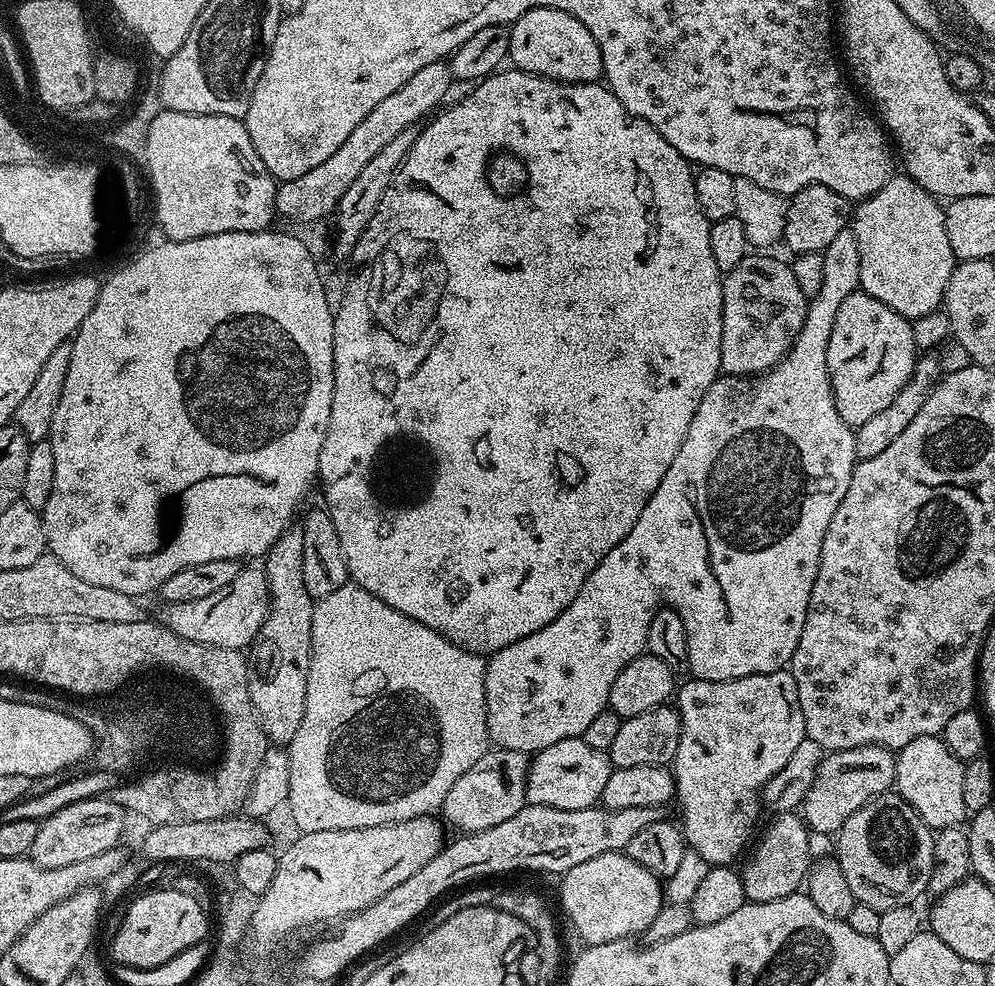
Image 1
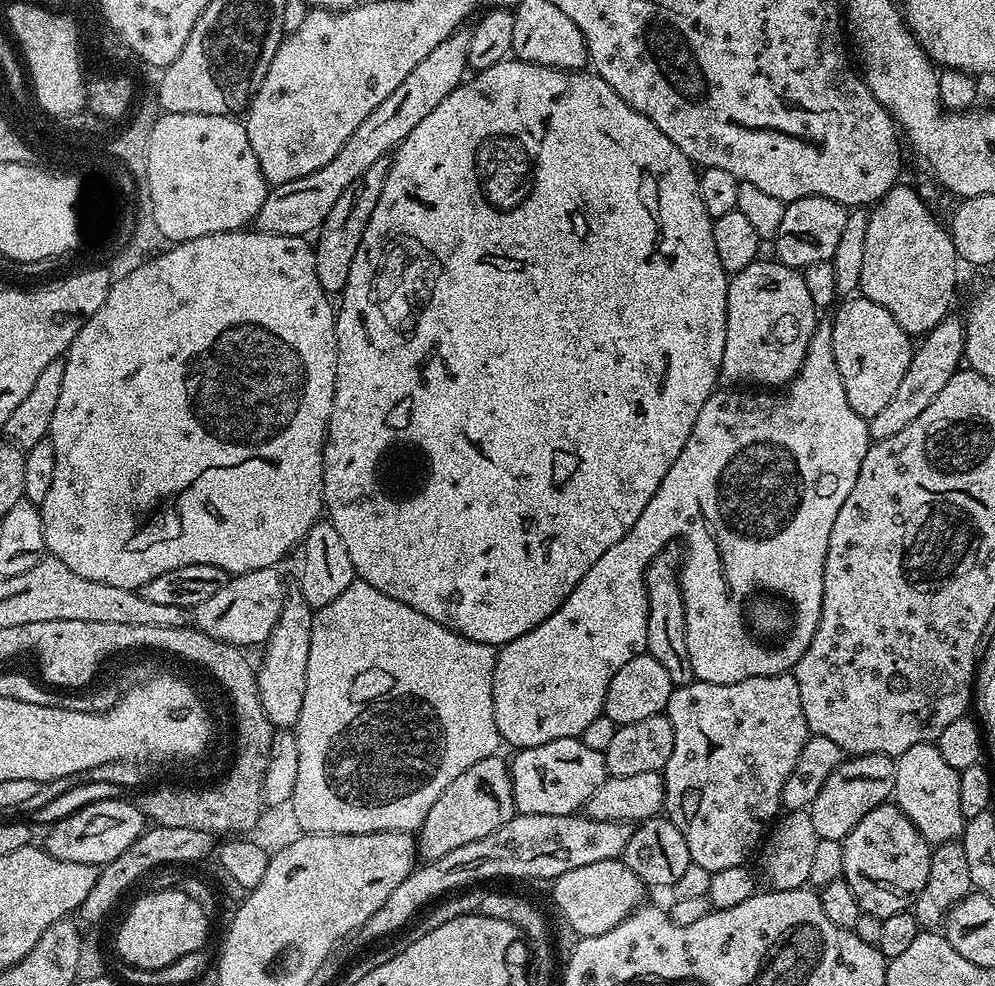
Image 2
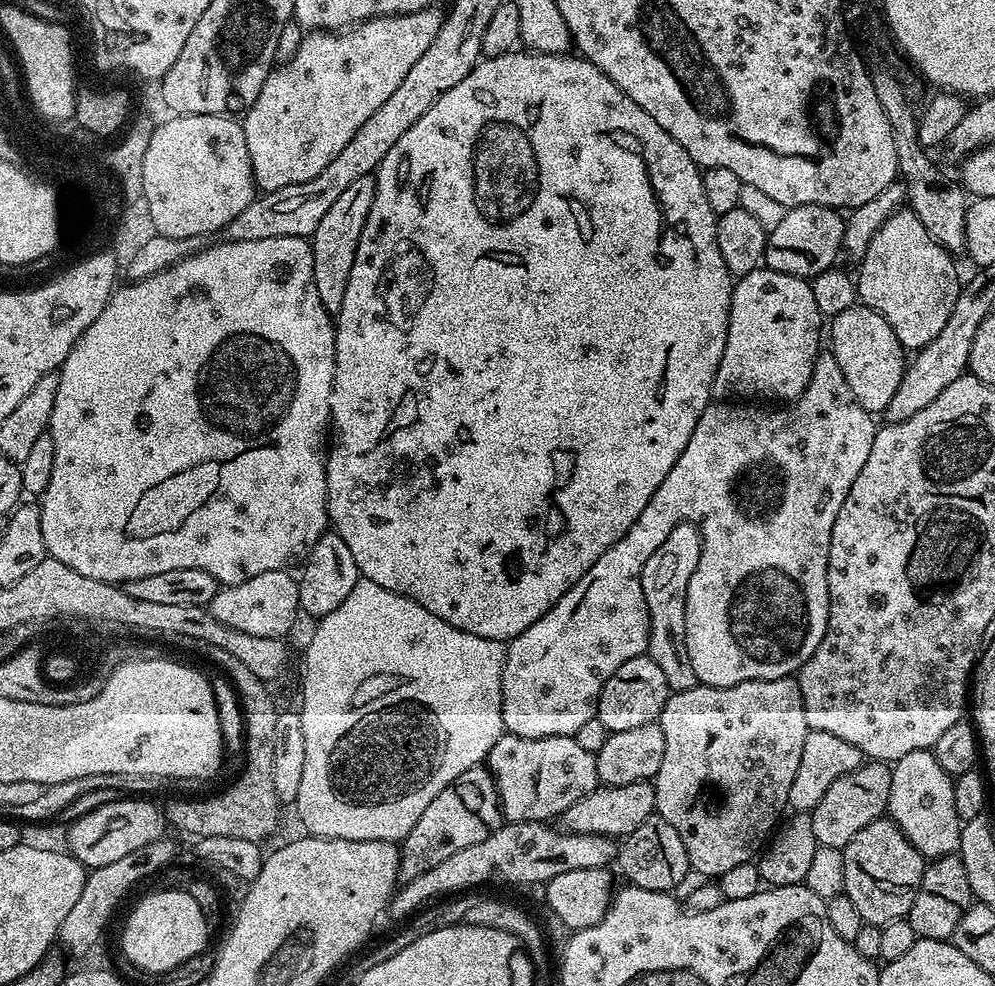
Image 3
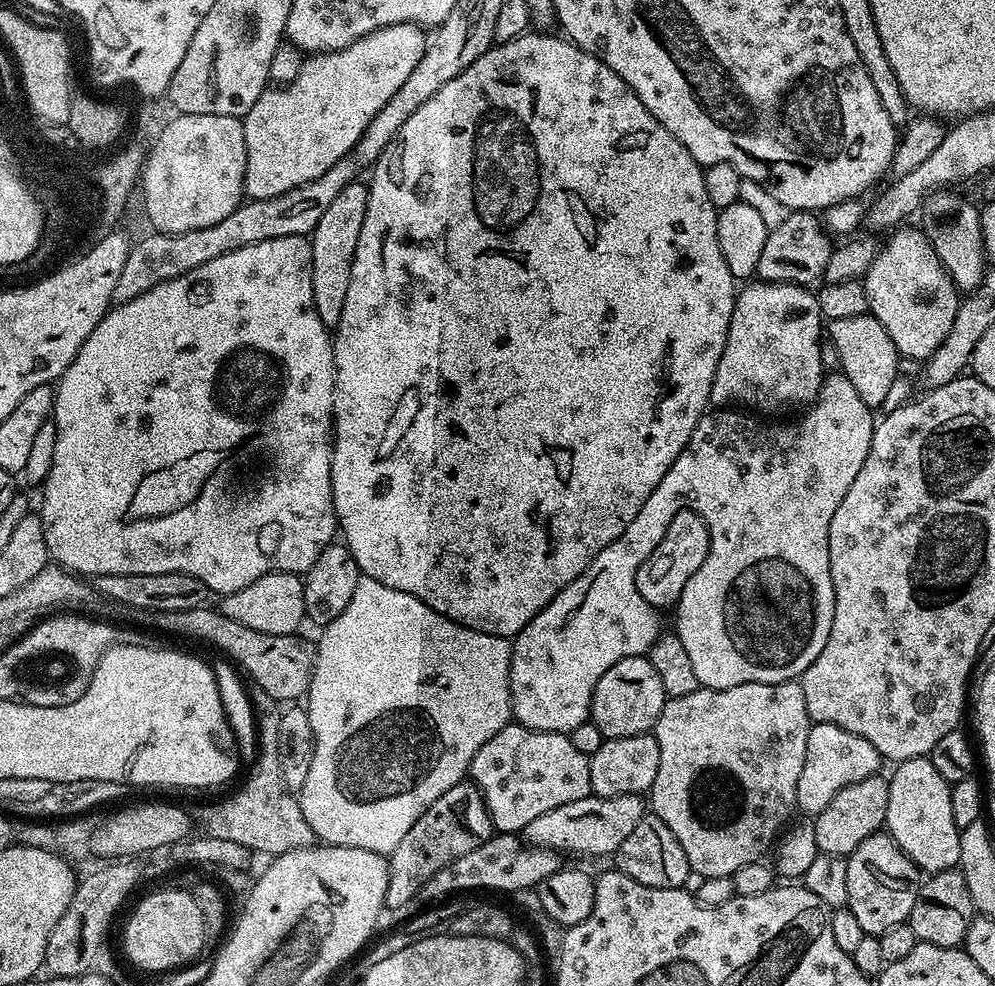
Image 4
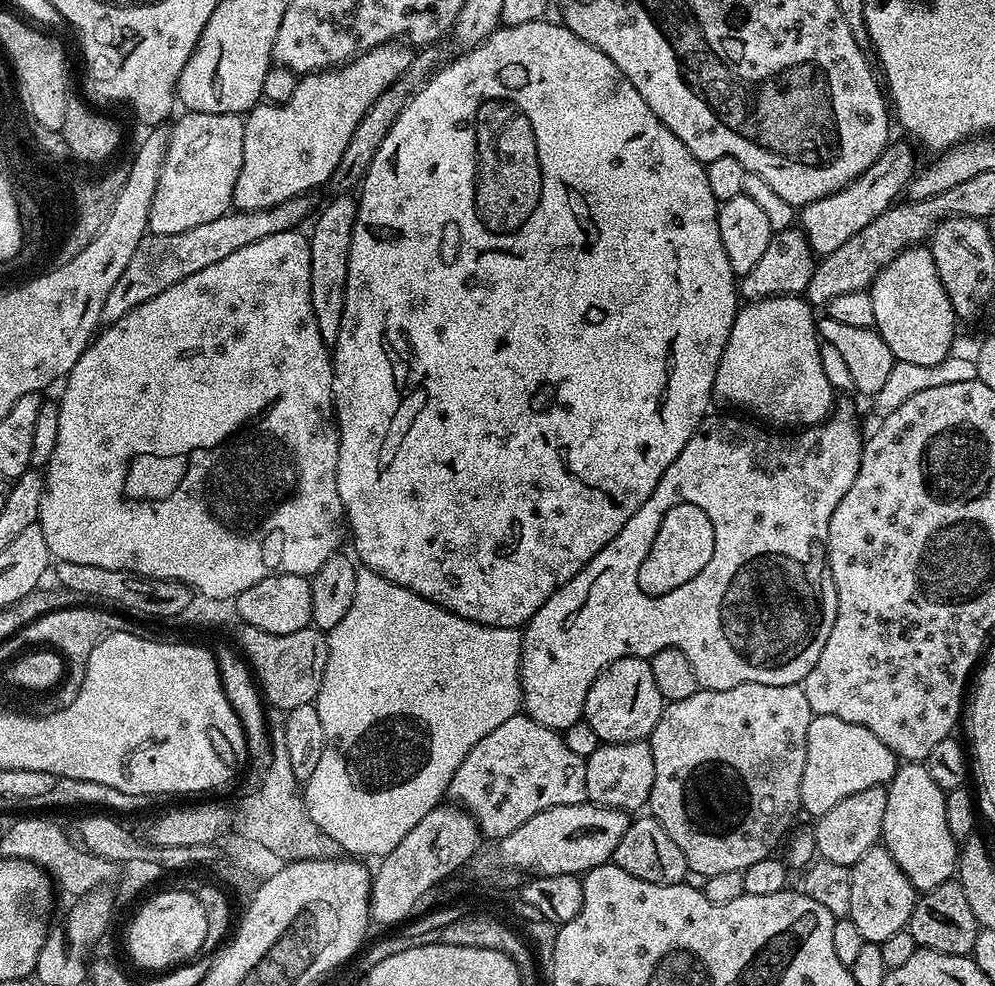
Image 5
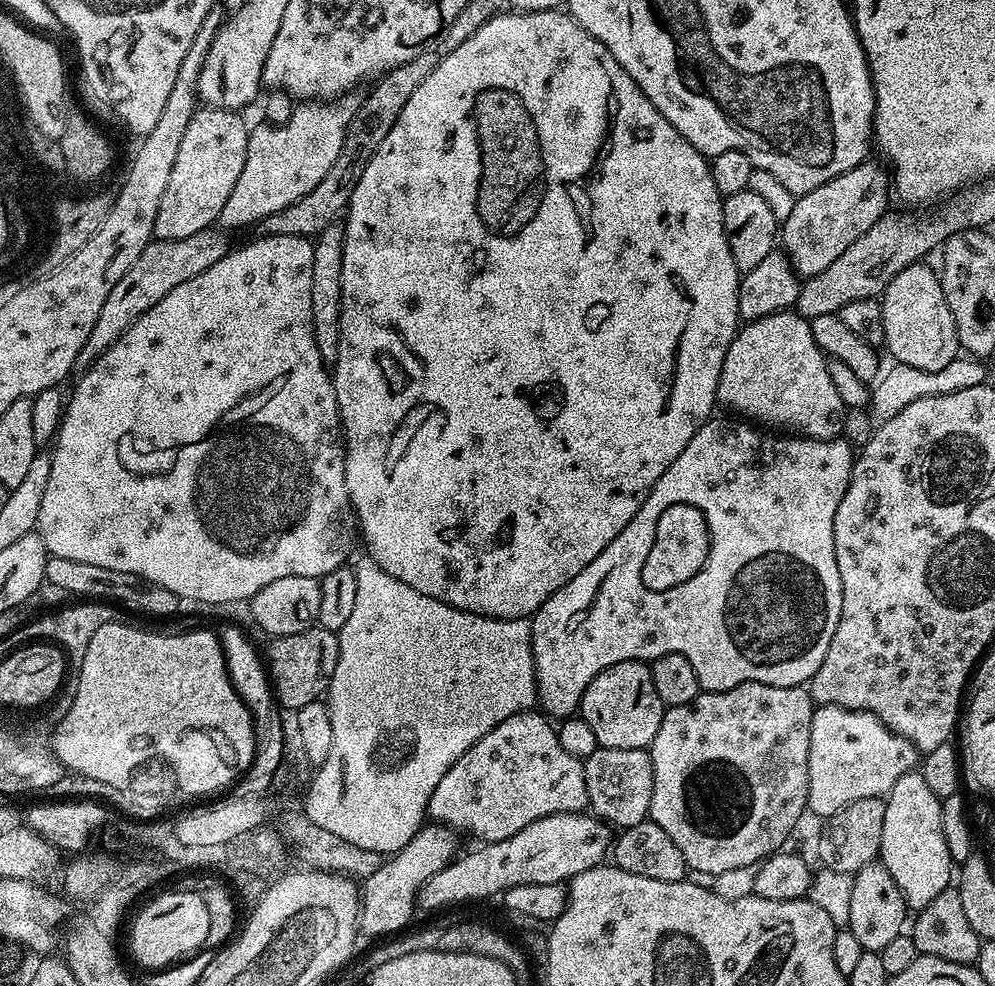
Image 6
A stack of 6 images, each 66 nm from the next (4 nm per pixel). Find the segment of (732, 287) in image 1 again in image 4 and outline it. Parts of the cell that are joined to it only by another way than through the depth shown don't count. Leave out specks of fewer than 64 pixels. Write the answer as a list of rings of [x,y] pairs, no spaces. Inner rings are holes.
[[[761,279],[745,283],[737,291],[734,314],[730,318],[726,334],[726,346],[722,350],[722,358],[718,358],[718,370],[714,370],[711,399],[713,405],[743,406],[757,413],[776,412],[779,408],[796,408],[799,404],[811,405],[820,393],[826,375],[820,353],[822,317],[816,298],[817,293],[805,285]]]

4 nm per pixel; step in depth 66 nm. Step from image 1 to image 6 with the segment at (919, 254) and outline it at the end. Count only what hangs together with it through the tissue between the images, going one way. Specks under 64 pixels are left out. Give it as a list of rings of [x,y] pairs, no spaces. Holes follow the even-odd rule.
[[[917,262],[906,266],[886,286],[880,300],[883,347],[888,348],[891,358],[897,364],[915,366],[917,370],[942,370],[950,366],[961,355],[962,349],[958,330],[954,326],[954,314],[946,306],[946,294],[942,294],[940,277],[927,268],[927,263]]]

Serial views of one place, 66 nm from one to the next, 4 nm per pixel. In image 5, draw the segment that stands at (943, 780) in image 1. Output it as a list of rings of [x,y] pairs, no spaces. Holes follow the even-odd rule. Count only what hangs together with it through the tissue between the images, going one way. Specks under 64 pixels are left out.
[[[904,762],[887,785],[886,818],[882,818],[882,844],[898,862],[906,878],[923,894],[942,886],[958,872],[958,841],[946,826],[946,793],[930,778],[924,762]]]

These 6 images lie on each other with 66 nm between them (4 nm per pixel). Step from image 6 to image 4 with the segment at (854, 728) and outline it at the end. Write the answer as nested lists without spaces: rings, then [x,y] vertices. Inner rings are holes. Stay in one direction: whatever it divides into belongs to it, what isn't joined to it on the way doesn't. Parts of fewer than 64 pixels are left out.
[[[813,723],[806,738],[806,762],[802,762],[802,774],[798,778],[797,809],[804,814],[826,810],[838,790],[846,790],[846,786],[854,786],[854,782],[862,782],[862,778],[877,775],[880,764],[882,757],[866,738],[850,734],[850,730],[842,730],[842,726]]]

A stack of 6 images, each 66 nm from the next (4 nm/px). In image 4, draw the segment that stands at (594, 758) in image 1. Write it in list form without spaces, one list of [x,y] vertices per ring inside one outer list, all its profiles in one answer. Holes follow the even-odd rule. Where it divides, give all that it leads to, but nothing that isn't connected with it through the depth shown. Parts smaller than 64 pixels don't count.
[[[515,722],[498,730],[498,734],[494,734],[494,738],[490,738],[490,742],[486,742],[486,746],[478,750],[478,754],[474,754],[470,780],[484,796],[493,829],[500,834],[523,833],[524,828],[530,826],[534,818],[546,814],[546,810],[566,806],[566,802],[578,802],[578,798],[586,798],[592,791],[588,756],[574,747],[571,735],[534,730]]]

